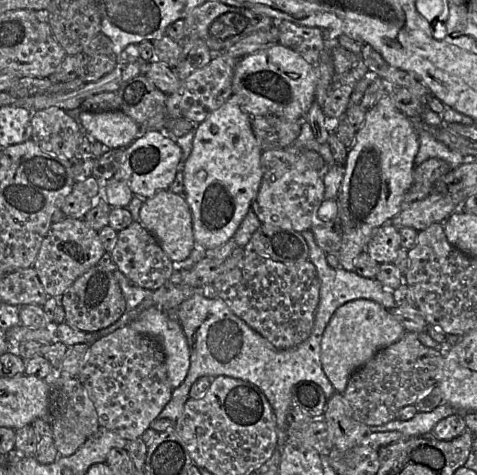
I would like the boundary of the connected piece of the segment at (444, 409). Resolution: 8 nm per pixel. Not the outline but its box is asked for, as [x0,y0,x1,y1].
[369,403,460,437]

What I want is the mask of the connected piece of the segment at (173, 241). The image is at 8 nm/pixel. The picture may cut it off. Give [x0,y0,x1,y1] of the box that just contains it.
[139,190,195,263]

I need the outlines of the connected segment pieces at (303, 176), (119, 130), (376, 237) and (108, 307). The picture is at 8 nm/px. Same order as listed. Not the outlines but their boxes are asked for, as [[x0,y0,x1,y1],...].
[[252,149,324,233],[80,110,140,149],[365,222,400,264],[59,265,126,332]]

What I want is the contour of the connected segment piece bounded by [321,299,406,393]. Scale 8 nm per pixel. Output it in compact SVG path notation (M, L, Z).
M357 299L340 306L329 321L321 342L322 368L336 392L343 393L352 373L369 361L378 351L397 342L405 333L404 327L383 306L367 299Z

